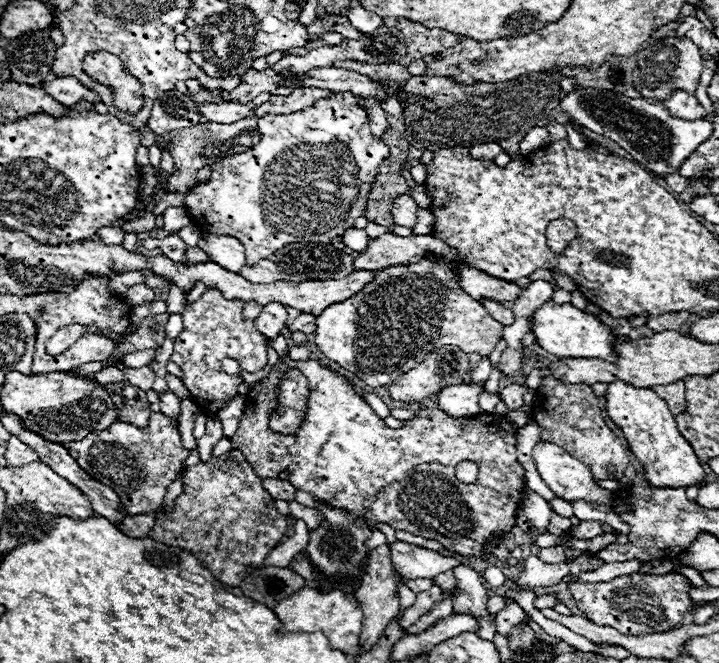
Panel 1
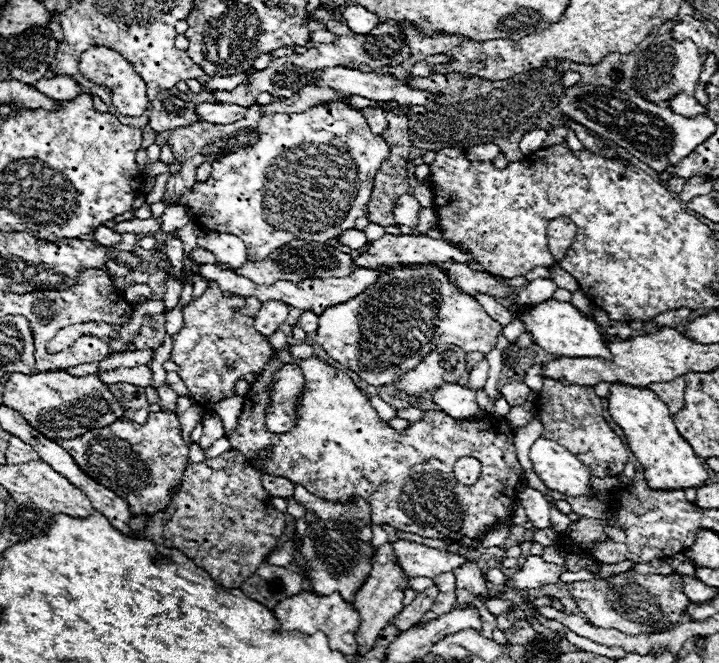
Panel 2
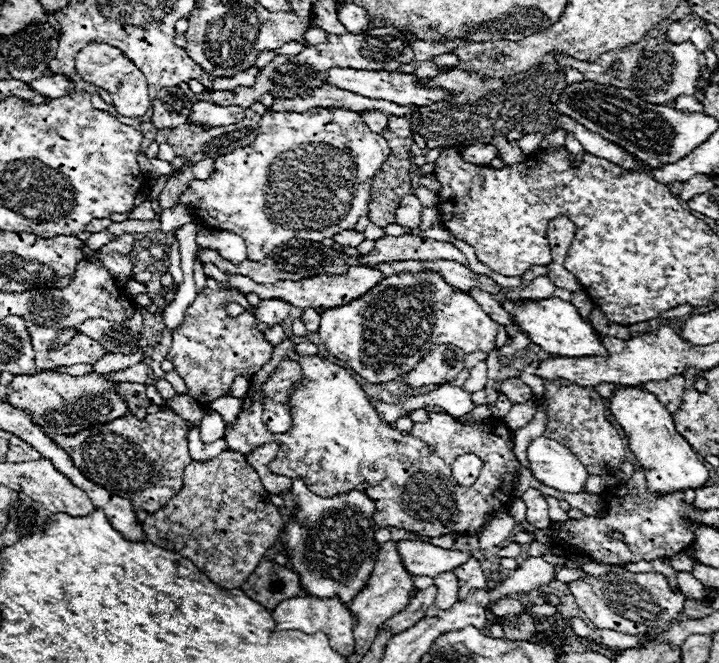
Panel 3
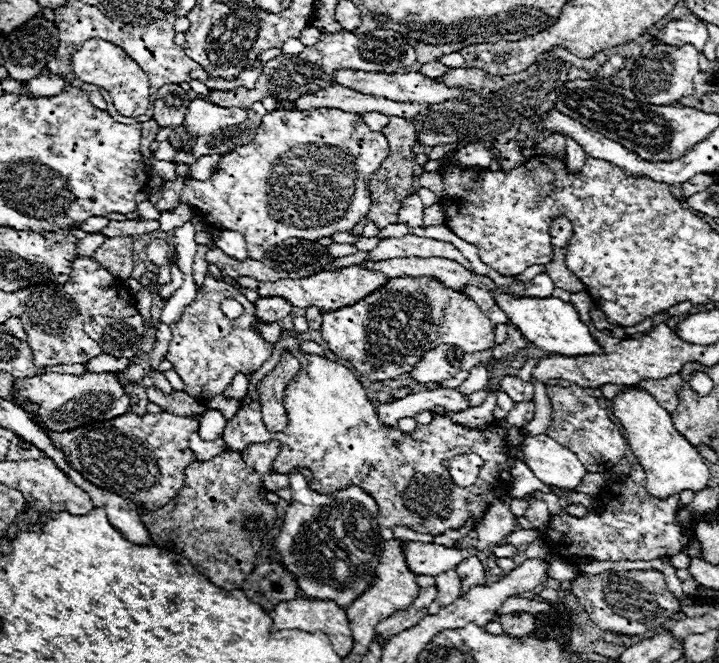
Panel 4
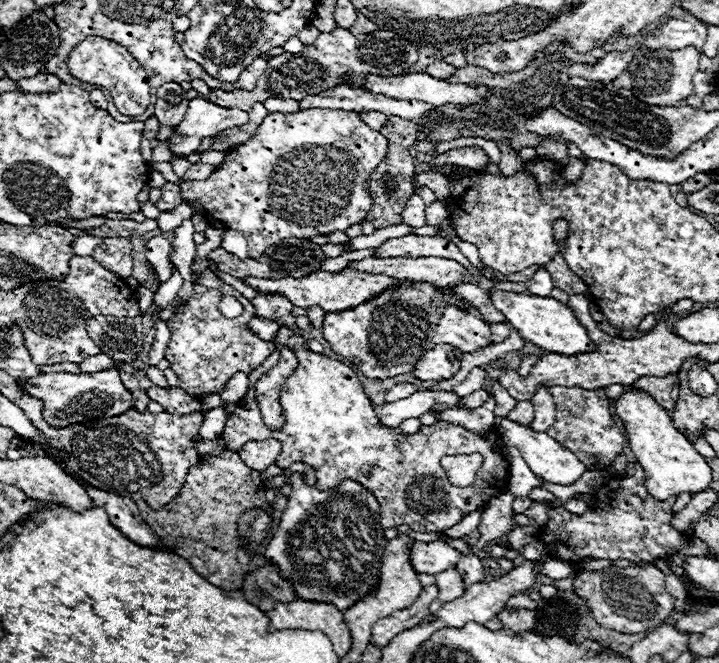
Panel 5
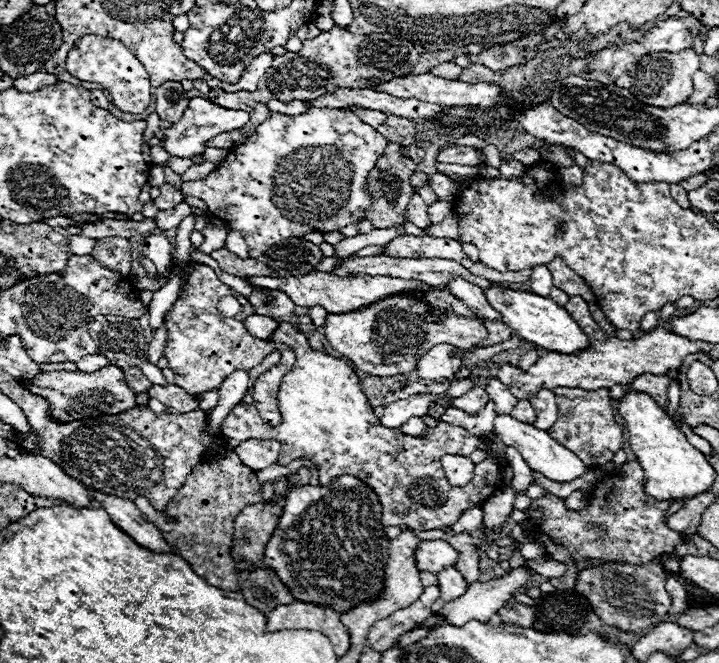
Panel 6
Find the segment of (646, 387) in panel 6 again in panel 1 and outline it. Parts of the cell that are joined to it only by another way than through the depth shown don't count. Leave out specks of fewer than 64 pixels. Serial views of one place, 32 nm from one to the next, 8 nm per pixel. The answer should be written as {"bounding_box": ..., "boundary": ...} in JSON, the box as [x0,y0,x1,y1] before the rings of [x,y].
{"bounding_box":[652,380,686,414],"boundary":[[[684,380],[668,384],[668,386],[652,386],[652,390],[664,398],[672,410],[672,414],[680,414],[682,410],[686,410],[686,400],[684,400]]]}

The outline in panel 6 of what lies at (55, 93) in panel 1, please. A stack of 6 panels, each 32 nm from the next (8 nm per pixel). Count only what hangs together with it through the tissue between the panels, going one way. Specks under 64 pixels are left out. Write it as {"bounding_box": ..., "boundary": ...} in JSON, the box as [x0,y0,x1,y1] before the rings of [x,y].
{"bounding_box":[14,72,58,92],"boundary":[[[36,72],[36,74],[28,74],[28,76],[20,76],[20,78],[14,78],[14,88],[20,90],[20,92],[30,92],[30,90],[40,90],[44,86],[50,86],[58,82],[52,74],[48,72]]]}

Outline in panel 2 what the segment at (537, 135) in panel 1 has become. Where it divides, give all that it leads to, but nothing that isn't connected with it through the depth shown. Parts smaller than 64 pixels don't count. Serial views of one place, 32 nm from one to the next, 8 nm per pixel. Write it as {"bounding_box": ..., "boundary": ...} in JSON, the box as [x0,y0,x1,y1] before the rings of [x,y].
{"bounding_box":[520,130,548,156],"boundary":[[[532,130],[532,132],[524,134],[522,140],[520,140],[520,150],[522,150],[522,154],[528,156],[528,154],[532,154],[532,150],[538,150],[538,148],[542,146],[542,142],[544,142],[546,136],[548,136],[546,130]]]}

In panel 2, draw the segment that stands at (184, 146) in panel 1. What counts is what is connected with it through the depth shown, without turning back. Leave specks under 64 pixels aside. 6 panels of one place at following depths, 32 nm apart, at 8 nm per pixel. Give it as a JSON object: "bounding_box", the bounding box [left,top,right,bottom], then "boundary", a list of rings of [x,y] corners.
{"bounding_box":[162,104,260,206],"boundary":[[[254,104],[248,108],[248,114],[242,122],[236,122],[232,126],[216,126],[216,124],[206,124],[206,122],[198,122],[198,124],[192,124],[192,126],[180,126],[176,130],[172,130],[168,134],[168,144],[172,146],[172,152],[174,152],[174,158],[182,162],[182,168],[180,172],[172,174],[168,184],[166,184],[166,190],[164,190],[164,196],[162,196],[162,202],[172,206],[176,204],[174,198],[178,198],[182,192],[190,190],[190,186],[196,182],[196,166],[200,166],[202,162],[216,162],[218,158],[226,156],[226,154],[232,154],[232,152],[238,152],[246,146],[252,146],[256,136],[258,136],[258,120],[260,120],[260,104]]]}

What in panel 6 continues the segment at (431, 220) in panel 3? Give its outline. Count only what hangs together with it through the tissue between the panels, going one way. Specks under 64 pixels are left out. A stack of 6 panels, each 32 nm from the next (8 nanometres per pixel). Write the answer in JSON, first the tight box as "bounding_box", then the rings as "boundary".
{"bounding_box":[428,202,450,224],"boundary":[[[434,202],[434,204],[430,204],[428,214],[430,214],[432,224],[442,222],[450,214],[450,202]]]}

